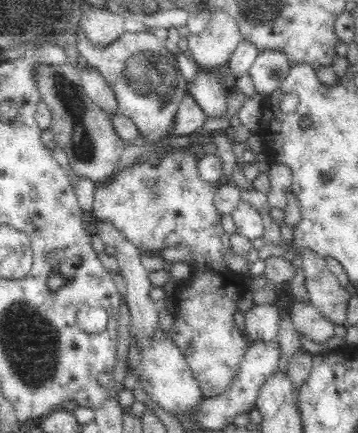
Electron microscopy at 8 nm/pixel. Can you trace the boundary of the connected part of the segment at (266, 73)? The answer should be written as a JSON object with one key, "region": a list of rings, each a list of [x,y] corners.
{"region":[[[265,51],[254,58],[248,75],[253,81],[256,93],[264,96],[275,92],[289,71],[285,55],[279,51]]]}

